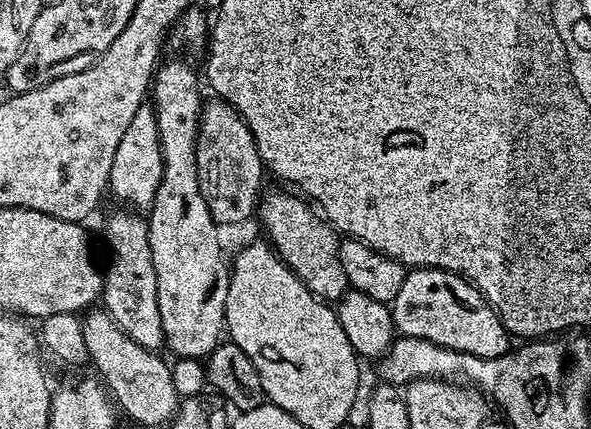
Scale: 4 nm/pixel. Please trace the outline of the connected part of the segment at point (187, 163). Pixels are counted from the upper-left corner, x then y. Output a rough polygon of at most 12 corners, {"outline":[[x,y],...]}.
{"outline":[[194,67],[153,78],[163,178],[149,247],[166,348],[203,359],[231,274],[205,207]]}

